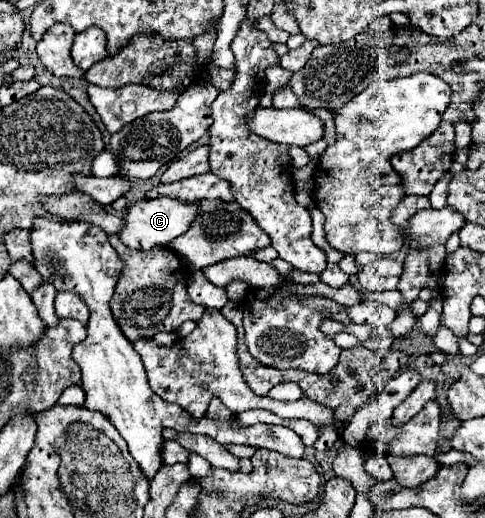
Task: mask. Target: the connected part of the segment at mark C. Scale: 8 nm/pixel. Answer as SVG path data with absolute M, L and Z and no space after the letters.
M174 198L142 200L128 208L126 224L124 224L122 232L118 232L118 238L126 246L140 248L140 250L152 250L152 246L166 246L174 238L186 234L196 216L198 216L198 202L182 202L182 200L174 200Z

